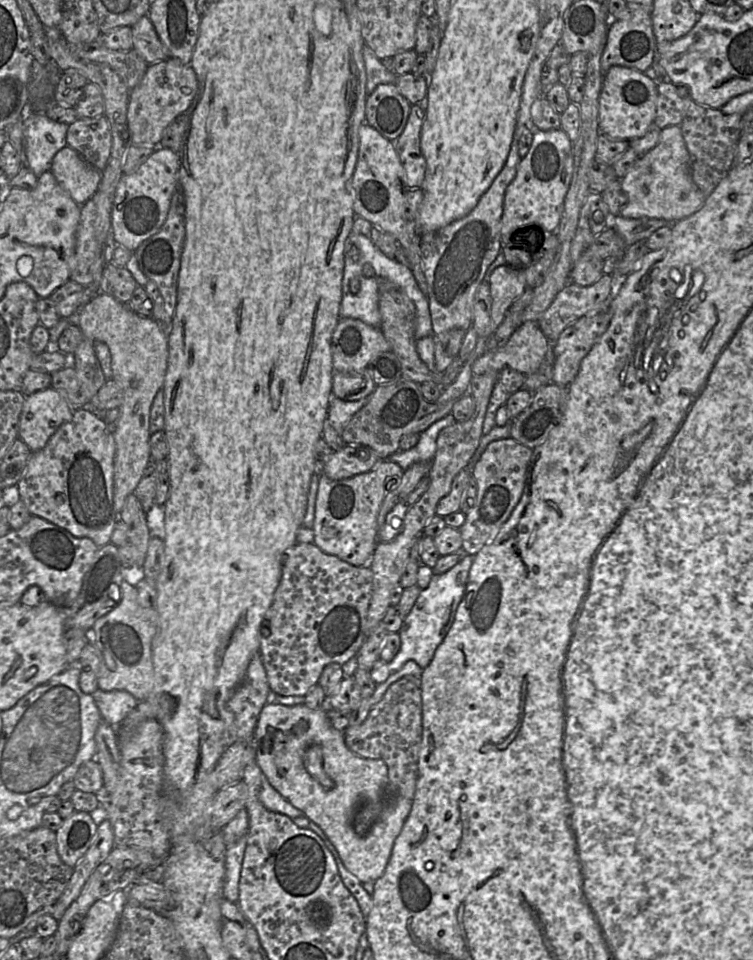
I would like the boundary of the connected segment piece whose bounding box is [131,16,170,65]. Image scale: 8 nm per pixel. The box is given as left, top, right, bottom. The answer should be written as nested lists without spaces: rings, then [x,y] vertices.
[[[148,16],[142,17],[132,27],[133,49],[147,64],[154,64],[170,58]]]

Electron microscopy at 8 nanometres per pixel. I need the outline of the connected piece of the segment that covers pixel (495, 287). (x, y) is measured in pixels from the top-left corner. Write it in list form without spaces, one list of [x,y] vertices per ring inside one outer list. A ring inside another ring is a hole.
[[[508,264],[497,267],[489,278],[492,298],[491,318],[493,332],[499,327],[514,301],[526,288],[524,269],[511,267]]]

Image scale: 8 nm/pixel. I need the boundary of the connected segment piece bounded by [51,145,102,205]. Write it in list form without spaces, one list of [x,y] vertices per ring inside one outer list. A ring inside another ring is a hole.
[[[67,145],[55,154],[51,172],[79,205],[85,204],[96,193],[102,176],[101,171],[88,164]]]

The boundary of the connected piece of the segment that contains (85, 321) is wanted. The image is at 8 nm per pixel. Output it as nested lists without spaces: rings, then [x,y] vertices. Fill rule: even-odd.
[[[99,293],[85,304],[77,315],[69,317],[72,324],[76,324],[83,337],[93,342],[105,343],[111,353],[112,379],[123,390],[123,402],[119,409],[117,421],[111,425],[116,444],[114,458],[114,487],[113,506],[120,514],[126,498],[134,493],[146,467],[151,462],[150,451],[150,410],[159,389],[163,388],[168,366],[168,334],[167,330],[154,318],[144,317],[130,309],[128,305],[106,293]]]

